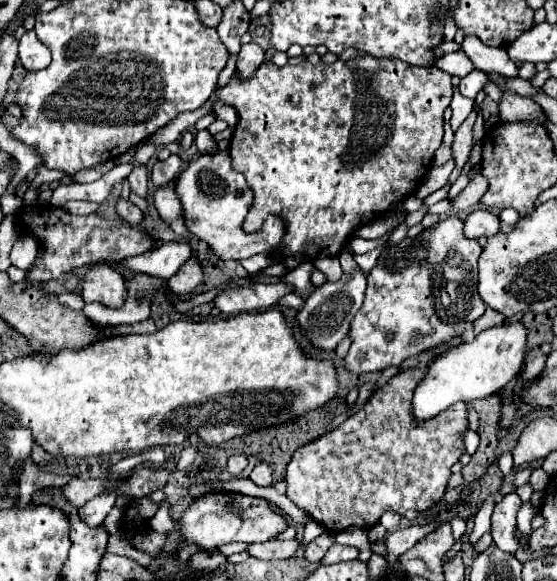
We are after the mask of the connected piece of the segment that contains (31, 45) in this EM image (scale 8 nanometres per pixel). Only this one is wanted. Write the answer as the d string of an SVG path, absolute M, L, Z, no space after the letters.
M27 31L19 39L19 59L27 71L37 71L51 63L51 51L39 41L35 31Z

